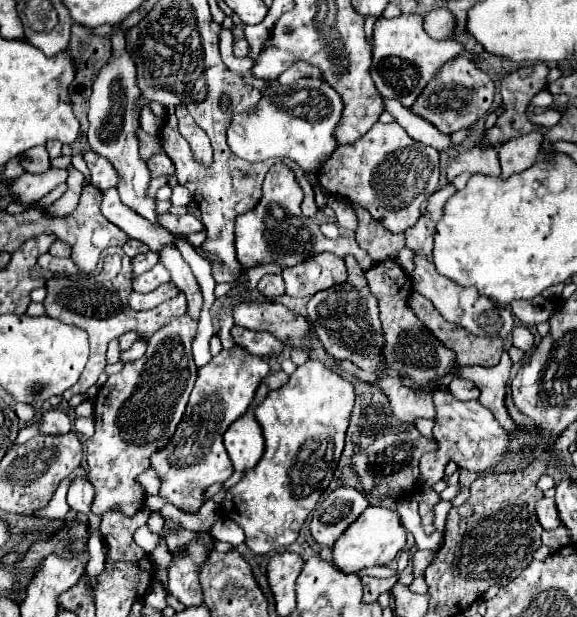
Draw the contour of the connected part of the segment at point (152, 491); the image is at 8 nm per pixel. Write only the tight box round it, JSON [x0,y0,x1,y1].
[139,469,161,495]

